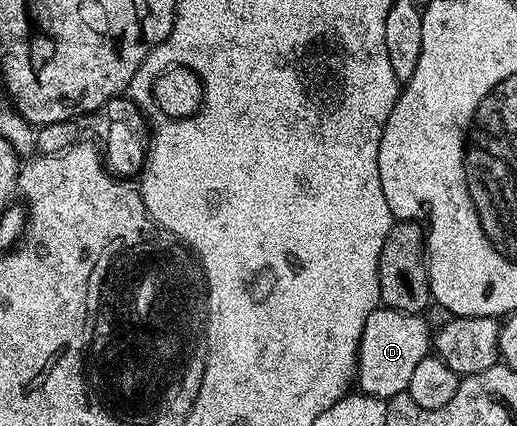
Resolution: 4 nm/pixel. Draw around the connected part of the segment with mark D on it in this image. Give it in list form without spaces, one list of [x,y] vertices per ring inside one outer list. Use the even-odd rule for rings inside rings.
[[[377,306],[366,318],[366,326],[362,326],[360,345],[356,351],[356,374],[355,383],[360,383],[359,391],[365,396],[377,396],[380,400],[387,402],[394,394],[402,394],[408,391],[408,383],[414,375],[418,362],[422,362],[424,356],[429,355],[434,344],[434,336],[428,332],[428,324],[423,315],[415,312],[399,312],[393,308]]]

